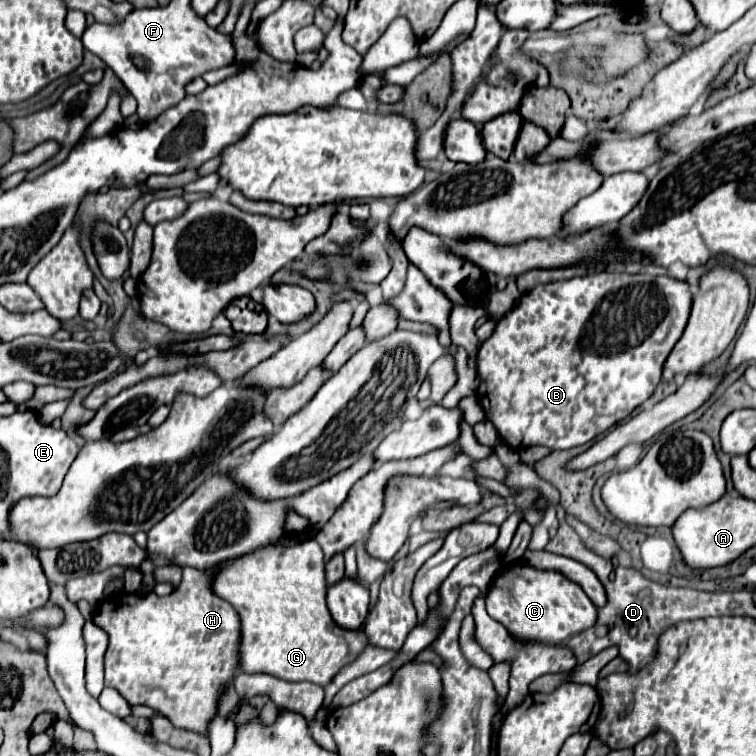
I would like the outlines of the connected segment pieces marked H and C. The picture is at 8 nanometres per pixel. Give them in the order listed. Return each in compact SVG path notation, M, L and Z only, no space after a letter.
M186 567L182 571L182 581L180 585L174 589L172 595L168 597L158 597L156 593L114 593L106 599L100 601L98 609L96 609L96 615L92 617L94 625L102 627L106 633L108 633L108 649L106 649L106 655L104 655L104 685L106 687L112 687L116 689L130 705L148 705L160 713L164 713L174 727L182 727L182 729L188 729L188 731L196 731L196 733L208 733L206 727L208 727L208 721L216 715L216 703L218 703L218 697L222 693L222 687L228 683L232 683L234 675L236 675L236 669L238 669L238 645L240 645L240 619L238 619L238 613L234 611L234 607L230 603L226 603L224 599L216 597L212 591L210 591L210 579L212 579L212 573L210 571L200 571L200 569L194 569L194 567Z
M522 561L496 575L486 595L486 611L492 619L508 627L514 637L518 635L518 639L542 643L562 643L574 633L592 627L597 619L596 606L586 595L582 595L582 589L576 587L576 583L556 571L540 571Z

